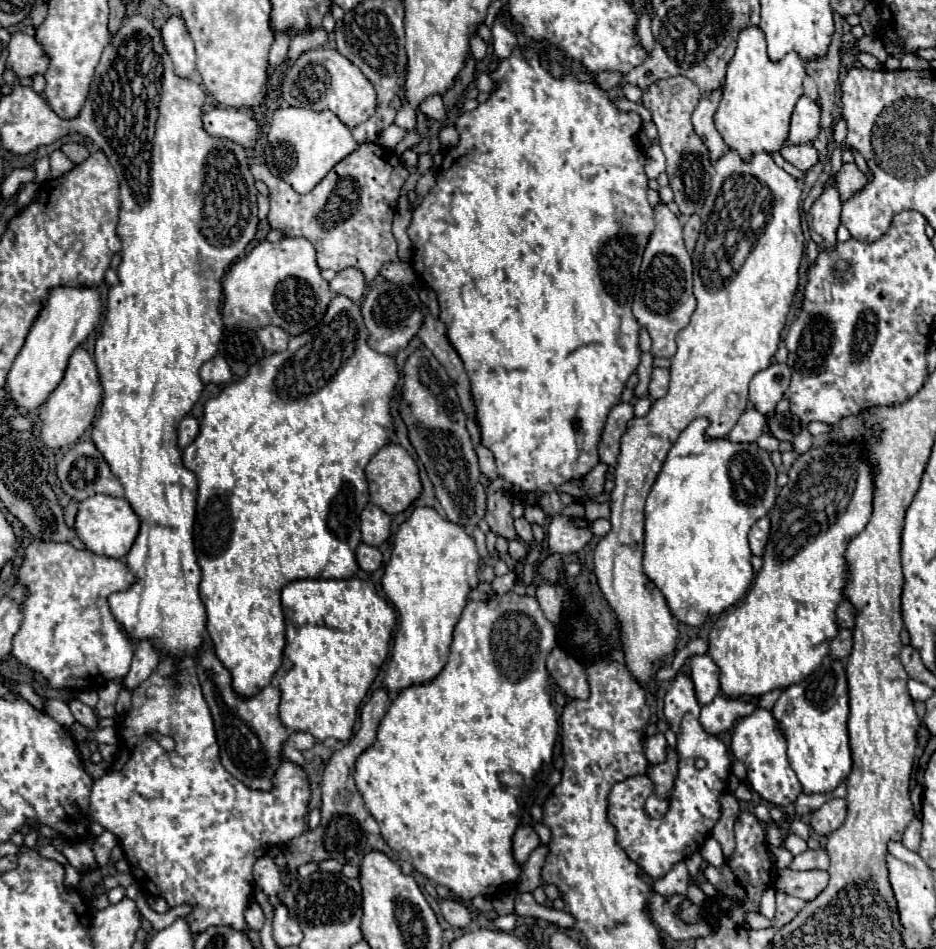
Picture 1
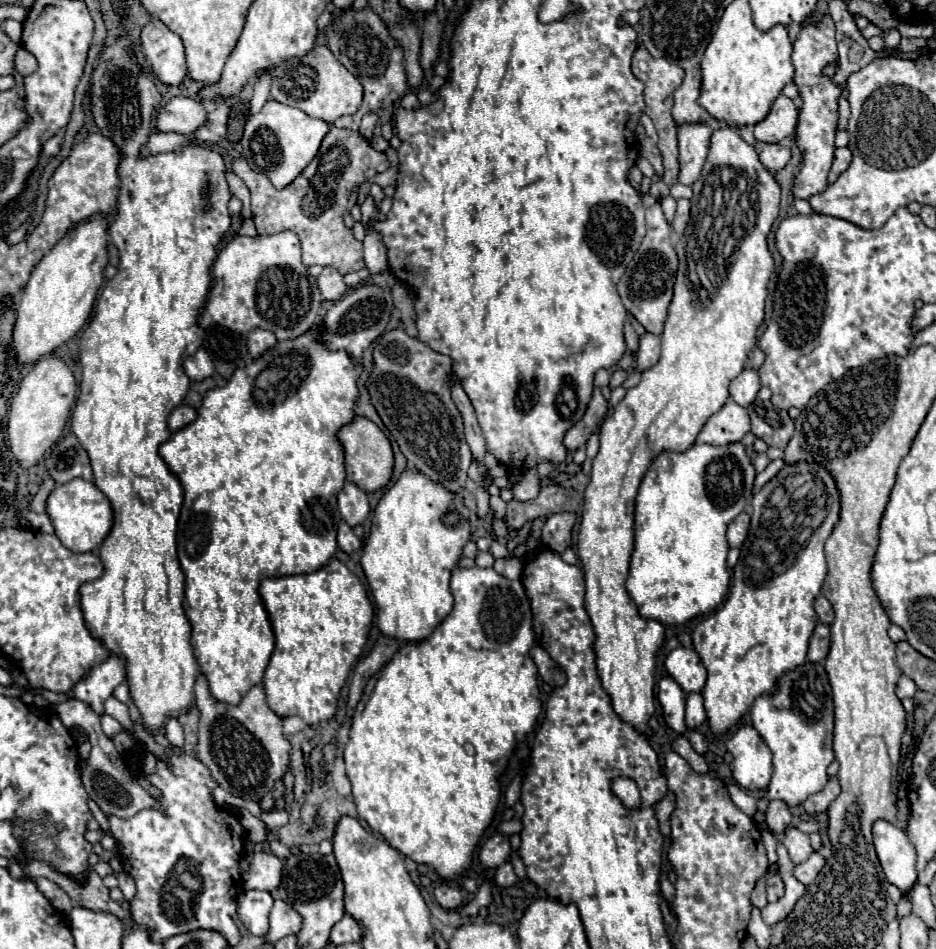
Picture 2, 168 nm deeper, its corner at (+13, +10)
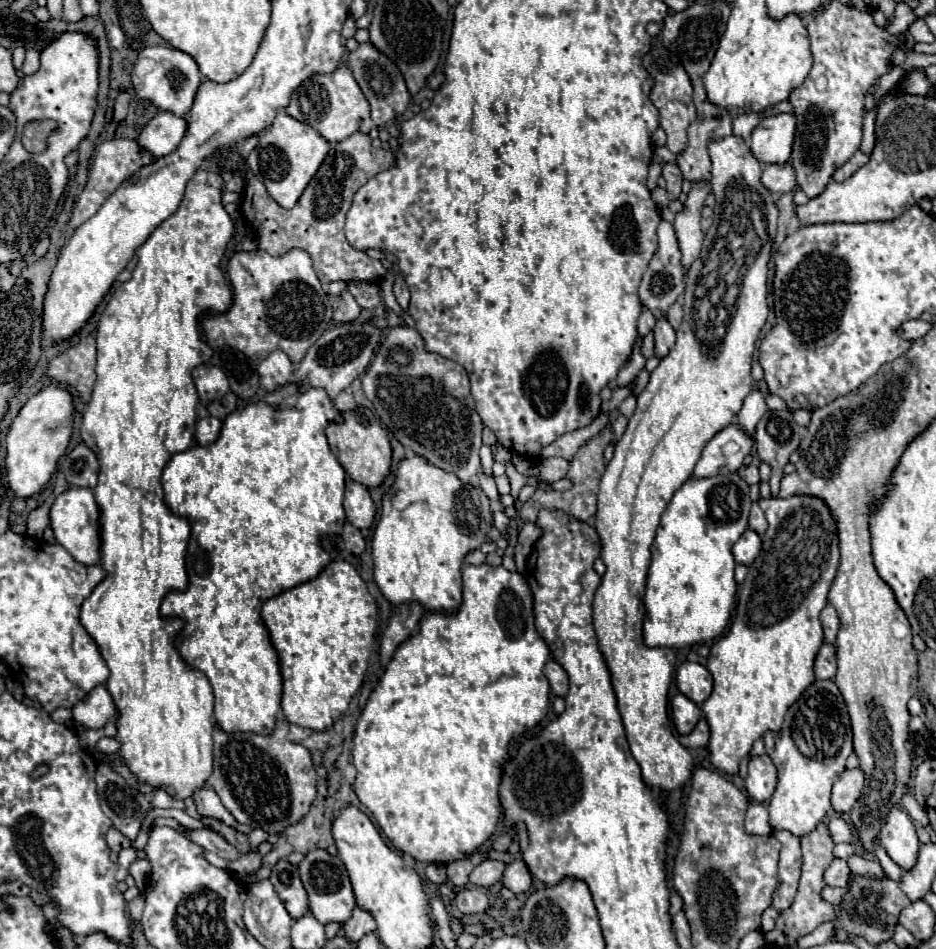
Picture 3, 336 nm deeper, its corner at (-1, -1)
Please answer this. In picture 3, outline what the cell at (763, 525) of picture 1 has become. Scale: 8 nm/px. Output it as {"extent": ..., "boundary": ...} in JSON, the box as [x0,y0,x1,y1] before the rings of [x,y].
{"extent":[732,529,762,565],"boundary":[[[752,529],[744,531],[742,539],[738,539],[738,543],[732,547],[734,559],[742,565],[750,565],[760,551],[760,543],[762,541],[760,541],[760,535],[756,531],[752,531]]]}

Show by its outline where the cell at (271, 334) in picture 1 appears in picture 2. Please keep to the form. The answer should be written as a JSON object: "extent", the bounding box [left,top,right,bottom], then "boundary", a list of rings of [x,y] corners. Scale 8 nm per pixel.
{"extent":[248,328,276,358],"boundary":[[[254,328],[250,334],[248,334],[248,352],[252,358],[260,358],[268,348],[272,348],[276,344],[276,336],[268,330],[260,330],[260,328]]]}

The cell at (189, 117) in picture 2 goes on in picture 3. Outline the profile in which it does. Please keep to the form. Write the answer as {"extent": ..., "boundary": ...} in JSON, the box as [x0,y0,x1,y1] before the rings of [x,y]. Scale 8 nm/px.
{"extent":[138,111,188,157],"boundary":[[[162,111],[142,129],[138,143],[156,157],[164,157],[180,145],[180,141],[186,135],[186,129],[188,121],[184,117],[174,115],[170,111]]]}

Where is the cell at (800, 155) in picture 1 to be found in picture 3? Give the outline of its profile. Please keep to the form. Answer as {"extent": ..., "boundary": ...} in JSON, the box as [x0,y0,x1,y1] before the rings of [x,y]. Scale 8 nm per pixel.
{"extent":[762,163,796,193],"boundary":[[[774,163],[774,165],[764,165],[762,173],[762,183],[768,187],[772,193],[788,193],[796,187],[796,175],[792,163]]]}

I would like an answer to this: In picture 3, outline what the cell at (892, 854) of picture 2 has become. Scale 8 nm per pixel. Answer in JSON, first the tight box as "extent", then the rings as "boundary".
{"extent":[880,809,918,871],"boundary":[[[892,809],[880,833],[880,843],[890,859],[904,871],[912,871],[918,861],[918,837],[912,819],[902,809]]]}

